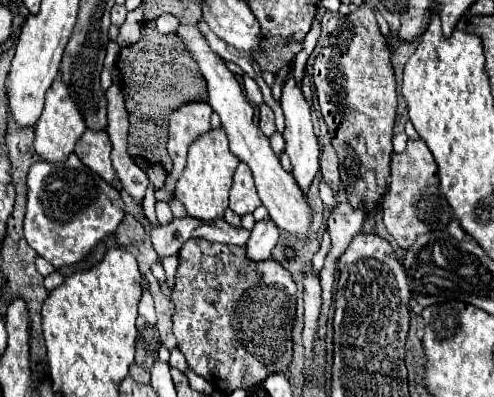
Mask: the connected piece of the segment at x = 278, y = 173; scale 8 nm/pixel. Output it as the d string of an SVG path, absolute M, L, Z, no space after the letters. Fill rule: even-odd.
M181 21L179 27L177 27L177 37L183 41L189 55L197 61L199 71L203 73L203 77L207 81L207 101L213 107L213 111L221 117L221 127L225 127L225 133L227 133L227 139L229 139L229 149L239 161L243 161L251 167L253 177L255 177L257 193L261 197L261 203L267 207L267 211L271 215L271 221L275 221L275 225L279 229L289 231L301 243L305 243L307 241L307 231L309 231L309 225L311 225L309 203L303 197L299 185L295 183L293 175L287 173L281 167L279 157L273 153L273 149L269 145L269 139L253 123L253 105L245 97L245 91L239 85L237 77L227 69L225 61L209 47L209 43L207 43L205 35L199 31L197 23L183 23Z

